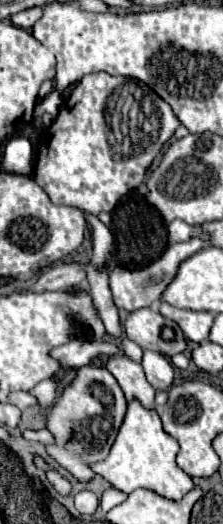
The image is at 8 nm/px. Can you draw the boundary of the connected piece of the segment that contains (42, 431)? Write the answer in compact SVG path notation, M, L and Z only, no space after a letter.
M38 428L38 430L26 430L26 438L28 440L36 440L36 442L42 442L42 444L50 444L52 442L52 436L46 428Z

